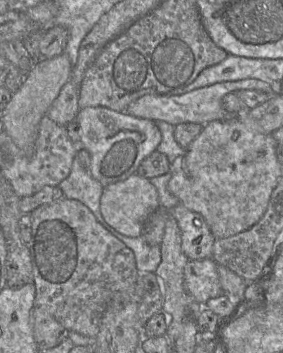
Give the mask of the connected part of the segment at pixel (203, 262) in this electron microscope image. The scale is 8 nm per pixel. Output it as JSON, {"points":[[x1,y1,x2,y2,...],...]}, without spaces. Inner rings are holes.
{"points":[[212,257,188,260,184,268,184,288,200,304,223,294,217,263]]}

